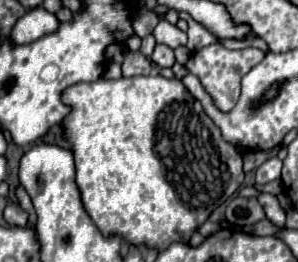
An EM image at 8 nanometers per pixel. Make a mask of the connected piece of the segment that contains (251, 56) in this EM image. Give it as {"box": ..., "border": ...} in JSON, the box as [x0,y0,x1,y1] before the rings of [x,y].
{"box":[184,44,266,112],"border":[[[212,44],[212,46],[204,46],[200,50],[196,50],[188,62],[184,64],[184,68],[188,72],[192,72],[194,76],[198,76],[200,84],[204,86],[204,90],[210,94],[214,106],[218,106],[220,110],[228,112],[234,108],[234,104],[238,102],[240,96],[240,82],[242,76],[246,76],[246,72],[250,72],[250,68],[254,68],[256,64],[262,62],[266,54],[258,48],[240,48],[240,50],[230,50],[222,44]]]}

